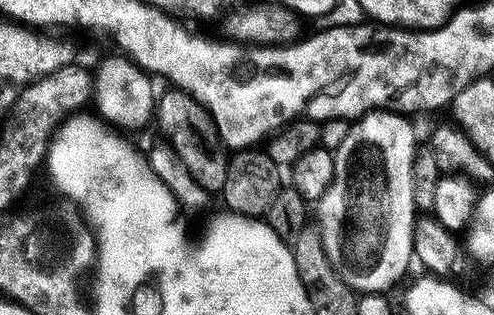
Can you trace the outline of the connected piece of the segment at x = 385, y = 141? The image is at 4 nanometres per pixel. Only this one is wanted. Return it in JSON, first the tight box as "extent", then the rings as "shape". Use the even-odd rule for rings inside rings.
{"extent":[316,109,419,293],"shape":[[[392,109],[369,111],[350,126],[343,145],[332,152],[333,179],[316,200],[317,221],[321,225],[321,243],[341,280],[358,293],[385,293],[405,275],[409,262],[414,262],[413,233],[415,206],[413,203],[412,163],[419,138],[404,114]]]}

